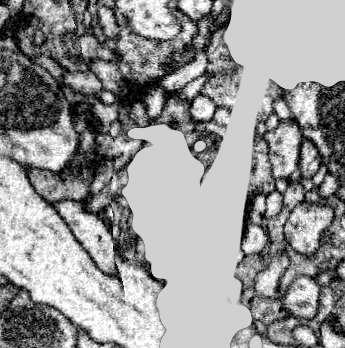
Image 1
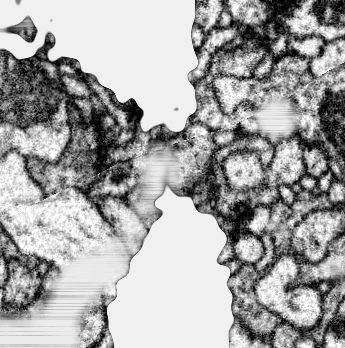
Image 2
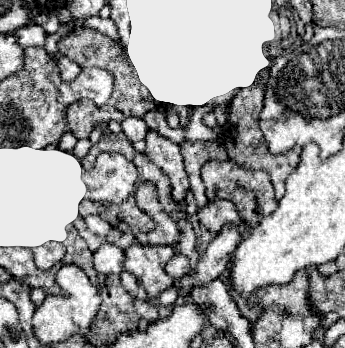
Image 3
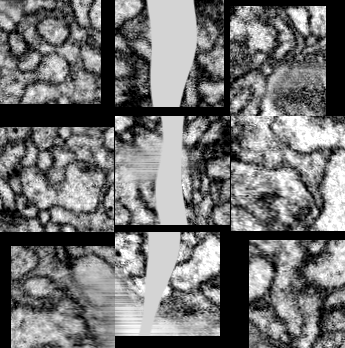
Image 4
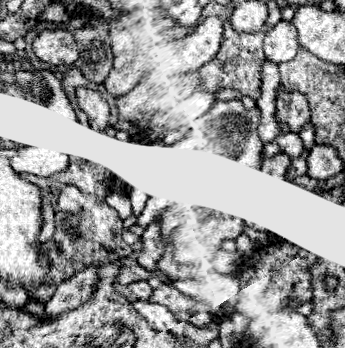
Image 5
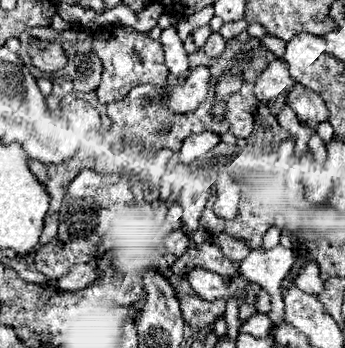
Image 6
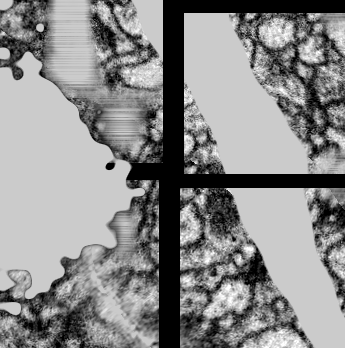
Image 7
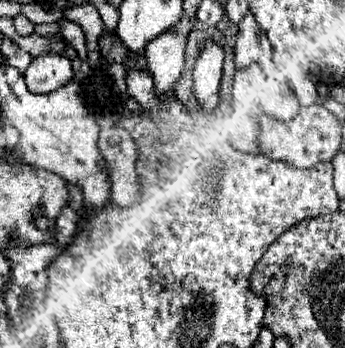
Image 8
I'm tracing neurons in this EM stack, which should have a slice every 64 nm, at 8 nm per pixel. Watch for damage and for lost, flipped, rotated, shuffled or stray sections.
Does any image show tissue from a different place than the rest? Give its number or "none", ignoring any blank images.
8

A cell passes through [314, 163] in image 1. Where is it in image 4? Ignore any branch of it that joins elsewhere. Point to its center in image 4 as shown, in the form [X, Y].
[9, 162]

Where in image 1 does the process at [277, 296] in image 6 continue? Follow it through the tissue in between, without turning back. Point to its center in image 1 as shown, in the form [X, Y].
[253, 239]

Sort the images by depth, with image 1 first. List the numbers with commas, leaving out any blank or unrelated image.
1, 2, 3, 4, 7, 5, 6

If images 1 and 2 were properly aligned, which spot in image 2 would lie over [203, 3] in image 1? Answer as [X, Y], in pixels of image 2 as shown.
[202, 28]

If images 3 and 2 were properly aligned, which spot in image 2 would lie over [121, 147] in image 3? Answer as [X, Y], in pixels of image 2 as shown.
[237, 140]

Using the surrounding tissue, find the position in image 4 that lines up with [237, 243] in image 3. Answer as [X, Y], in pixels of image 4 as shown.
[293, 257]

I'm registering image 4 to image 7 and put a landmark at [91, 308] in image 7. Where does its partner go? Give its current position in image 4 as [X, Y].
[268, 283]

